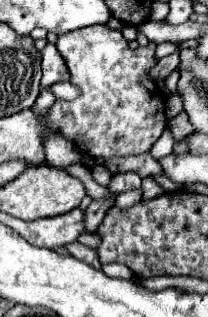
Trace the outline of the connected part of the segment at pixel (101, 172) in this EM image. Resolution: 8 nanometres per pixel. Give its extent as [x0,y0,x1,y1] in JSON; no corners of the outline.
[90,164,112,188]

